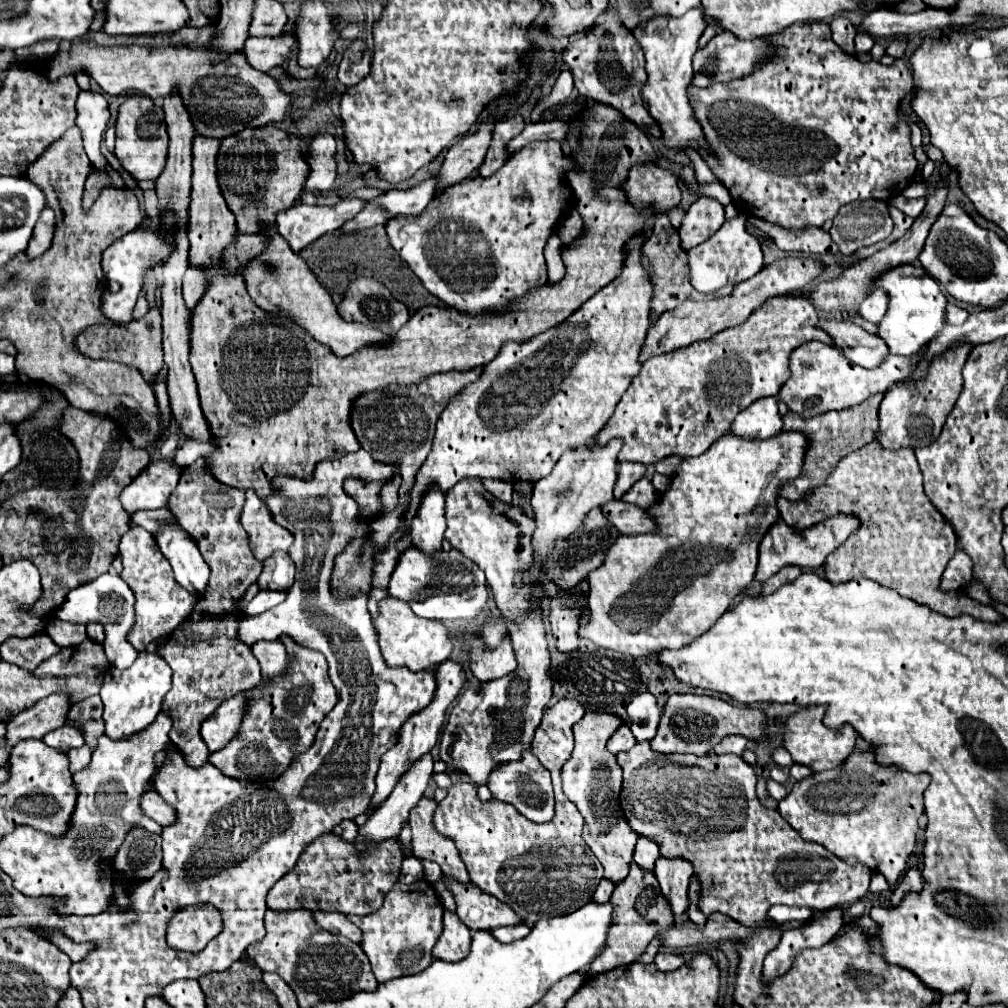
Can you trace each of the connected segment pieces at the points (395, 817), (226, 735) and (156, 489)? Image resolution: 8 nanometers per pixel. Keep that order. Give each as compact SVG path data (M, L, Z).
M426 753L424 757L420 757L420 761L414 761L412 763L412 769L408 769L408 773L404 773L404 777L400 777L396 789L392 791L392 795L384 801L384 805L380 805L368 819L366 825L360 827L360 833L356 837L356 843L358 843L358 849L362 851L364 849L364 843L366 841L382 841L382 839L388 839L388 837L398 837L400 835L400 827L404 821L408 821L408 815L410 815L410 809L412 805L416 805L420 801L420 797L424 795L426 791L426 785L432 777L432 765L434 765L434 759L430 753Z
M240 691L232 699L226 699L204 723L200 735L208 745L210 753L224 749L234 733L240 731L240 721L244 721L244 713L248 711L248 691Z
M172 461L150 463L120 495L124 509L136 513L140 509L160 509L168 503L174 487L178 485L180 469Z

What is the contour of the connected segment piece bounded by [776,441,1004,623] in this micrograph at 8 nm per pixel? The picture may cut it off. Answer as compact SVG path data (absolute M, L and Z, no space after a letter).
M872 441L844 457L828 481L818 487L814 495L808 495L806 501L788 501L780 497L776 505L784 515L784 521L796 529L814 525L836 513L852 513L862 521L862 527L827 557L824 567L828 581L842 583L866 577L916 603L924 603L946 617L970 615L986 623L1004 621L1004 615L994 607L972 601L962 591L956 591L952 597L938 591L942 571L958 549L956 535L924 495L922 475L912 449L888 451Z

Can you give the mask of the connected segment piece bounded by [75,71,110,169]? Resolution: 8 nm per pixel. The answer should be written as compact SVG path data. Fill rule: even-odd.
M78 71L75 79L82 89L82 93L78 95L75 104L77 117L75 125L82 131L82 139L84 139L84 149L88 159L92 161L92 165L96 165L96 169L104 169L106 167L106 159L100 153L100 141L110 119L110 111L108 111L108 101L102 93L90 91L92 83L86 72Z

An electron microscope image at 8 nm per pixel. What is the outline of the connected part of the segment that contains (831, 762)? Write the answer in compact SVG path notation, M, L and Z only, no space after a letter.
M804 707L798 713L794 713L784 723L784 747L790 751L794 763L806 765L812 771L830 771L838 769L848 755L852 753L858 733L852 729L852 725L842 725L840 729L830 729L822 723L826 713L826 707Z

